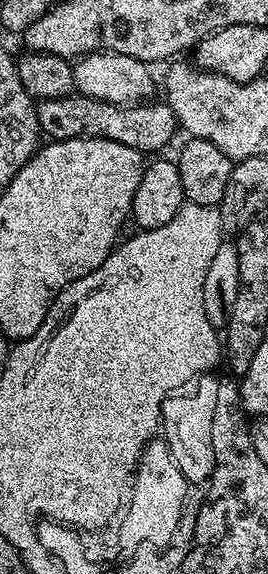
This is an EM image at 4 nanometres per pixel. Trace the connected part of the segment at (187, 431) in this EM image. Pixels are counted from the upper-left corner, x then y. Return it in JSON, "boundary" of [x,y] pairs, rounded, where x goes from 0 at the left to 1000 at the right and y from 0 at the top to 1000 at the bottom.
{"boundary":[[[791,646],[746,652],[761,662],[754,685],[731,681],[716,662],[653,672],[638,681],[616,683],[597,711],[604,758],[627,768],[627,782],[657,801],[657,812],[679,829],[746,855],[769,855],[784,848],[787,838],[806,834],[806,822],[821,819],[821,800],[806,796],[802,784],[784,782],[784,747],[813,711],[813,685],[799,671],[806,655]]]}

